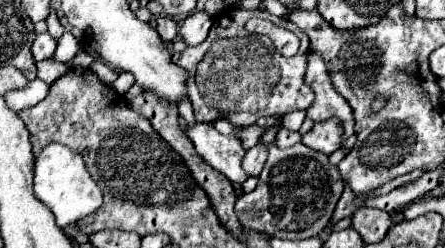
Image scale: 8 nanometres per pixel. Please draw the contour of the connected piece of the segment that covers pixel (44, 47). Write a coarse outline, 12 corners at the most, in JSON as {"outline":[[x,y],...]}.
{"outline":[[49,33],[37,35],[33,43],[35,61],[51,59],[57,39]]}

